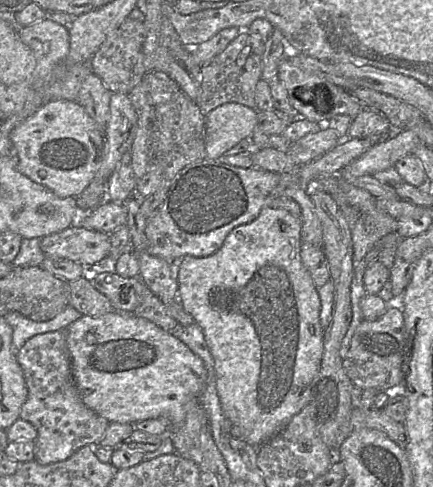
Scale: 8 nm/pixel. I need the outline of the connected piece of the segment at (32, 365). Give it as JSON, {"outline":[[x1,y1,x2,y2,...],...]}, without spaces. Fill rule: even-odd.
{"outline":[[67,329,35,335,16,353,28,389,20,417,37,430,35,460,41,465,65,461,84,446,97,446,109,426,81,399,72,376,66,336]]}

